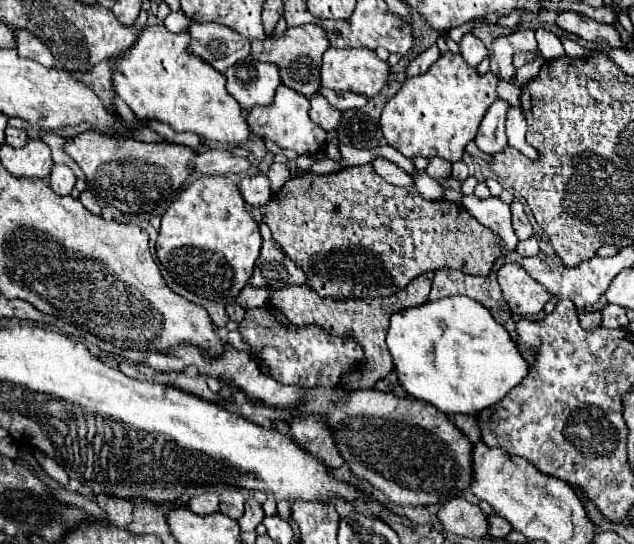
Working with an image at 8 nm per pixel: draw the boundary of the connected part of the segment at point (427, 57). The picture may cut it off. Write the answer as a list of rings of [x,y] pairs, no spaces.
[[[433,45],[433,47],[429,47],[427,51],[423,51],[421,55],[417,55],[411,63],[409,63],[409,67],[407,67],[407,71],[405,71],[405,75],[407,77],[417,77],[417,75],[421,75],[421,73],[425,73],[437,59],[441,57],[441,53],[439,53],[439,49],[437,49],[437,45]]]

